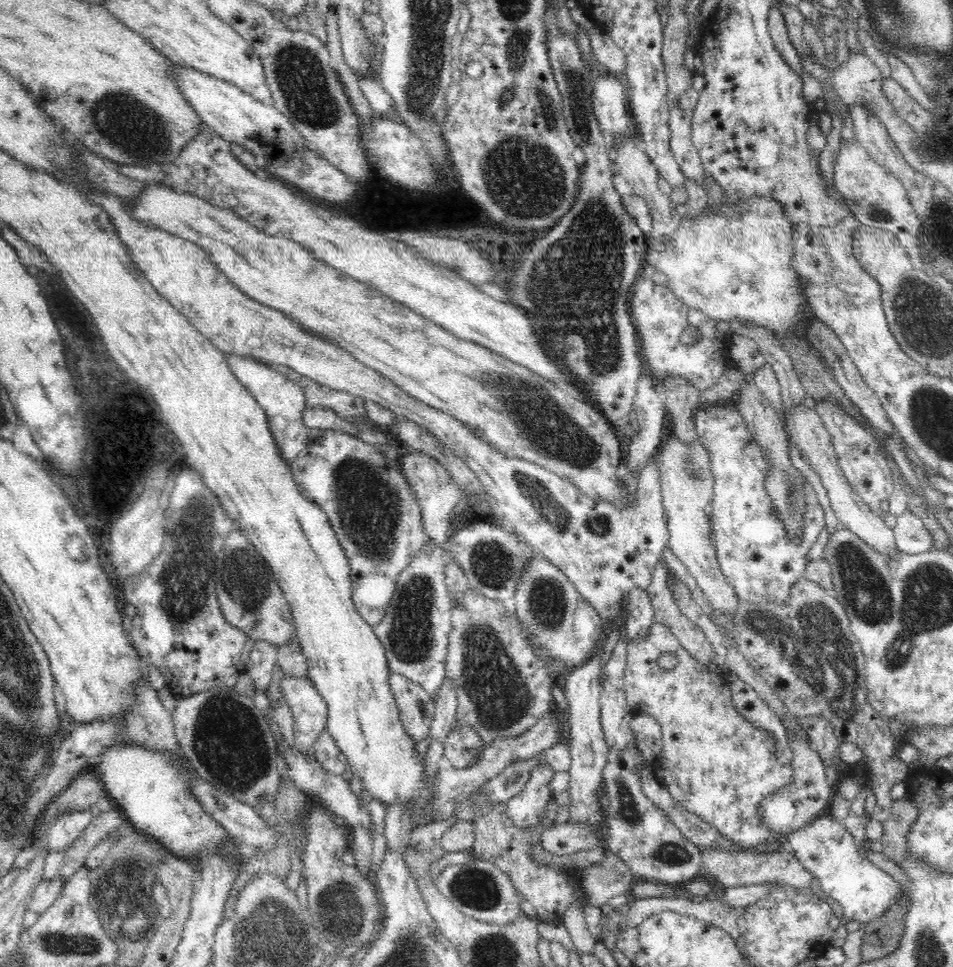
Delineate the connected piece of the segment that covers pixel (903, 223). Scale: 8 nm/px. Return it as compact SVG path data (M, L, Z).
M858 141L841 142L834 161L834 186L844 197L845 204L856 220L872 229L891 232L904 246L914 267L923 269L919 247L921 224L908 199L905 186L884 167L880 166Z

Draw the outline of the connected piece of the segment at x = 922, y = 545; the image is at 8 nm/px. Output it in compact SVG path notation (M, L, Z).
M910 510L897 518L893 532L896 547L906 555L920 554L934 547L933 537L925 524Z

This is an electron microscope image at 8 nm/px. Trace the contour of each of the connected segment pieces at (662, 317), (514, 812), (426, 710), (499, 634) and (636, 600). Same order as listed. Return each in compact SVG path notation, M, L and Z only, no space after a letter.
M646 271L636 280L633 290L630 316L637 329L640 358L660 388L661 381L668 375L676 375L688 379L696 388L706 390L722 376L726 368L723 364L727 368L734 367L728 351L722 349L726 348L726 342L716 338L716 321L678 300L666 285L652 282Z
M548 763L536 765L529 774L525 787L508 804L508 815L516 827L535 829L550 804L550 782L554 769Z
M391 674L389 685L396 699L403 727L417 745L429 735L435 713L434 700L422 685L401 674Z
M468 590L458 606L451 610L452 630L448 633L448 656L446 657L447 678L453 680L457 688L457 711L455 724L469 726L481 737L480 753L472 755L470 766L480 762L484 748L488 748L498 738L514 738L524 734L550 711L554 675L540 657L533 653L533 647L524 639L520 625L514 617L506 616L503 601L494 601Z
M635 589L627 596L624 630L629 642L638 642L648 634L650 626L654 624L655 610L647 591Z

